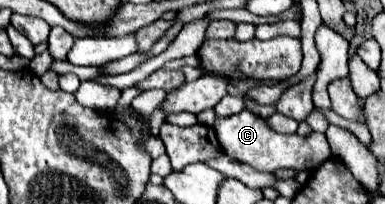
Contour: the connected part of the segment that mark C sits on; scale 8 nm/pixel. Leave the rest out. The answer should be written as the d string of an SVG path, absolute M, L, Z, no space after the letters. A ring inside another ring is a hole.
M241 111L237 115L217 119L213 129L217 133L217 139L219 139L225 155L229 155L231 159L241 161L261 173L273 173L277 169L311 171L311 167L315 167L331 157L331 149L329 149L325 133L313 131L307 137L301 137L297 133L283 135L283 133L277 133L275 129L271 129L263 117L253 115L249 111Z

